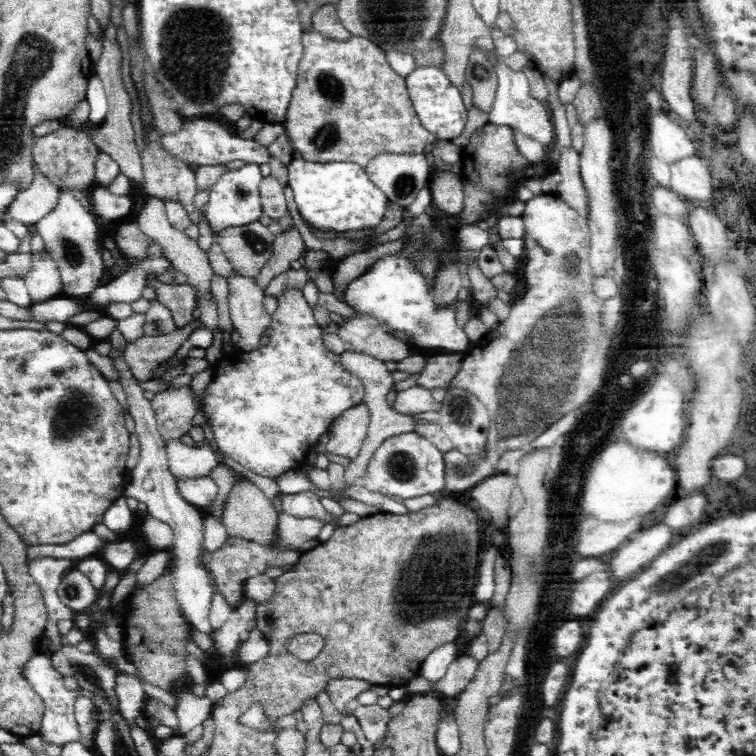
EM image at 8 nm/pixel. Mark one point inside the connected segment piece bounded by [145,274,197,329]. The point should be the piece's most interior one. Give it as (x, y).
(180, 298)

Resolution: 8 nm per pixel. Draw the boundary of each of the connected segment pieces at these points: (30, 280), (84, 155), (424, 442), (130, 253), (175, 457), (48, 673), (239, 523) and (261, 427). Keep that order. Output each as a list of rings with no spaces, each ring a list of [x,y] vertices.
[[[44,248],[41,252],[28,252],[32,255],[32,270],[25,276],[25,283],[33,304],[46,302],[58,297],[63,284],[57,264]]]
[[[58,127],[45,136],[37,137],[33,144],[33,160],[44,177],[59,188],[74,185],[74,188],[92,188],[95,186],[96,158],[101,150],[92,139],[74,127]]]
[[[412,431],[383,440],[371,456],[366,473],[358,482],[370,492],[380,492],[384,496],[401,496],[406,500],[440,490],[445,492],[444,470],[442,453],[426,437]]]
[[[132,219],[123,220],[114,234],[117,250],[126,257],[136,258],[140,261],[146,259],[146,248],[151,241],[151,238],[146,236]]]
[[[173,439],[166,443],[166,453],[169,471],[177,480],[209,476],[210,471],[220,465],[206,440],[202,447],[190,447]]]
[[[49,652],[35,654],[35,656],[27,663],[27,666],[22,674],[29,680],[34,691],[38,692],[45,706],[45,711],[42,717],[42,724],[39,734],[48,741],[54,743],[61,748],[63,744],[70,741],[79,741],[79,726],[75,717],[75,700],[78,696],[93,698],[92,692],[86,689],[68,690],[62,682],[63,676],[51,664],[51,655]]]
[[[248,479],[238,480],[232,490],[226,494],[224,500],[224,516],[222,524],[226,528],[229,537],[244,539],[273,550],[278,537],[278,512],[276,512],[270,499],[267,499],[264,493],[251,483]]]
[[[284,287],[277,302],[268,344],[247,353],[234,348],[216,360],[213,379],[204,392],[202,404],[202,412],[212,428],[220,453],[230,456],[254,474],[273,479],[289,470],[299,470],[318,438],[329,432],[330,424],[353,405],[363,402],[365,396],[362,380],[350,374],[342,366],[340,356],[334,356],[325,347],[322,327],[314,320],[313,308],[306,303],[303,289]]]

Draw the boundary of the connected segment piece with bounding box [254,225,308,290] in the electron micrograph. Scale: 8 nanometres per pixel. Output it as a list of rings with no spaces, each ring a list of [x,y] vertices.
[[[295,225],[282,231],[275,236],[272,256],[262,266],[260,274],[257,274],[254,281],[264,290],[275,276],[291,270],[290,262],[299,259],[302,252],[307,250]]]

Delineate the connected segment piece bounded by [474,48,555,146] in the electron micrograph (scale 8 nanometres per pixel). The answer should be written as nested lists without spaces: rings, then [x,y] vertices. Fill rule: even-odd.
[[[476,48],[474,50],[485,52],[484,55],[494,63],[494,68],[497,72],[498,86],[495,90],[494,102],[491,104],[488,122],[515,128],[515,130],[526,135],[527,138],[537,140],[543,146],[548,146],[548,144],[555,142],[552,114],[542,102],[538,102],[536,98],[530,96],[530,86],[526,82],[522,84],[522,78],[524,78],[522,70],[514,70],[508,64],[499,62],[498,57],[487,54],[488,52],[484,48]],[[522,90],[524,90],[524,96],[522,96]]]

